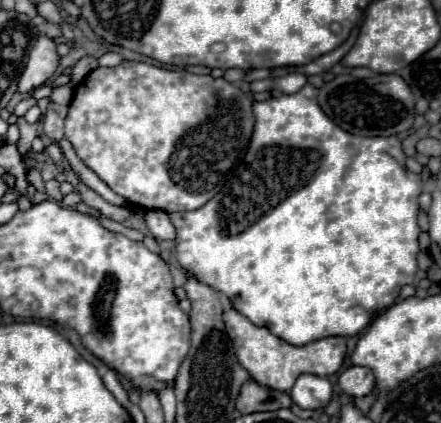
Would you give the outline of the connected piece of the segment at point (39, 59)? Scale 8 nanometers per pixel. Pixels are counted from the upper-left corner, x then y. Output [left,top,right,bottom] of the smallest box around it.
[18,33,58,93]

